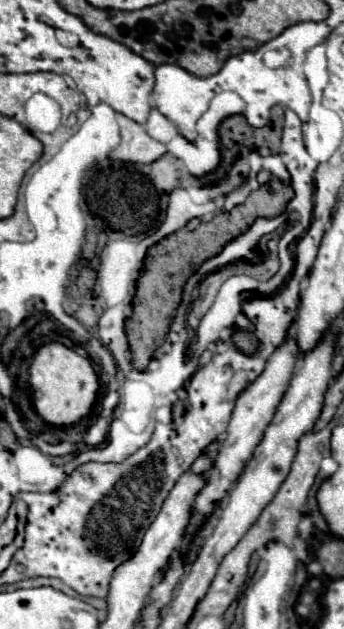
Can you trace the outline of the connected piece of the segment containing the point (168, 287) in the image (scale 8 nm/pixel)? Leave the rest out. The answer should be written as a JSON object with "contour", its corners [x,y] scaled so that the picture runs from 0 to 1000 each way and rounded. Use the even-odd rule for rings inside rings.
{"contour":[[[779,294],[756,297],[750,304],[738,304],[709,326],[692,326],[680,332],[715,335],[669,335],[669,339],[640,339],[628,342],[610,355],[581,355],[581,361],[570,367],[512,367],[488,377],[477,377],[465,386],[442,390],[436,399],[424,402],[419,412],[419,434],[401,444],[401,459],[390,469],[390,498],[378,504],[378,510],[366,510],[366,533],[372,533],[372,545],[378,545],[378,558],[384,558],[384,580],[401,590],[424,590],[436,571],[448,568],[448,558],[477,545],[477,536],[494,523],[494,514],[512,501],[512,491],[529,479],[529,456],[541,453],[547,440],[610,409],[628,409],[628,402],[640,402],[640,396],[651,396],[651,390],[663,390],[663,383],[686,380],[698,370],[709,370],[738,348],[750,345],[797,345],[797,307],[785,304]]]}

